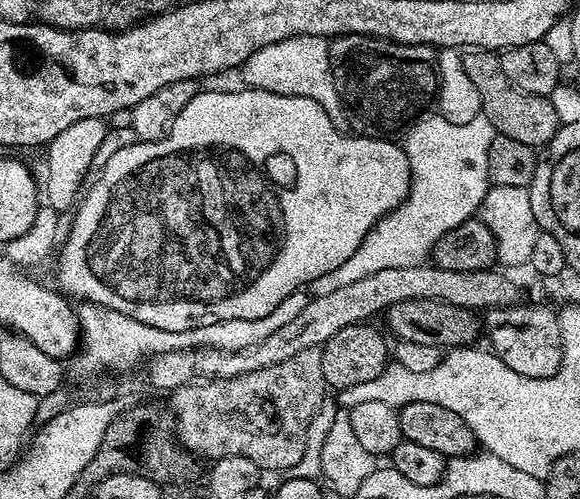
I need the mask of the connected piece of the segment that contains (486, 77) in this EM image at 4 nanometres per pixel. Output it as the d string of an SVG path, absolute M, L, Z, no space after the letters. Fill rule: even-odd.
M465 50L462 54L462 65L466 65L470 81L474 81L474 86L478 88L481 112L492 122L498 135L514 137L514 141L522 141L534 149L543 148L556 136L556 130L561 124L551 98L531 95L518 89L518 85L514 85L514 81L510 81L510 77L502 73L497 52Z

